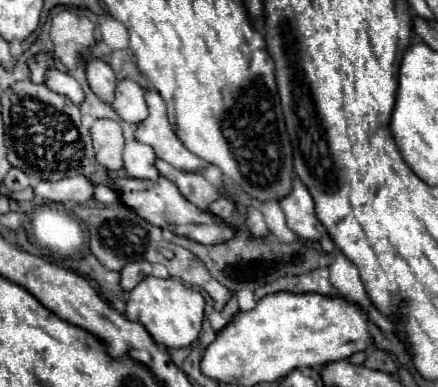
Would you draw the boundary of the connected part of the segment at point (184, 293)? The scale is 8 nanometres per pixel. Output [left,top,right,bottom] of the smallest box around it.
[125,277,205,349]

